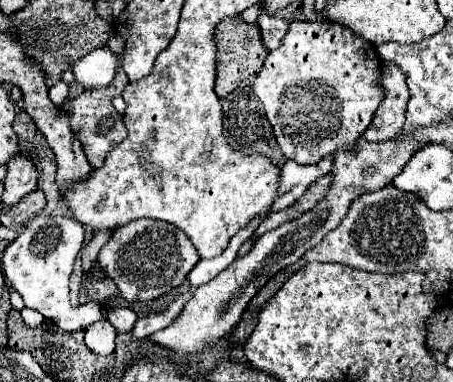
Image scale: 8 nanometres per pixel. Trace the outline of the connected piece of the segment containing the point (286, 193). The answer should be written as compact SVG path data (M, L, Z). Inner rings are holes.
M332 156L324 158L322 162L314 166L298 166L296 162L284 162L282 172L280 172L278 198L272 204L272 212L292 206L312 182L316 182L318 178L330 172L330 166L332 166Z

